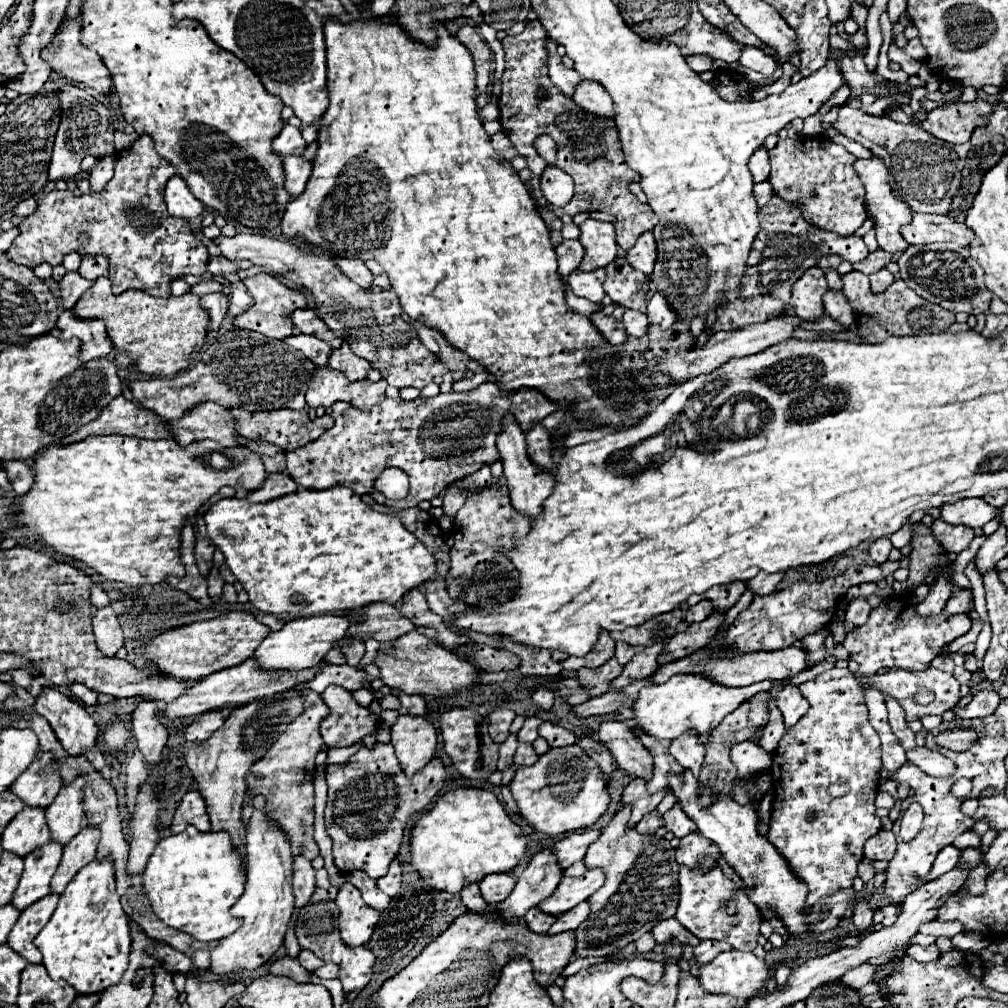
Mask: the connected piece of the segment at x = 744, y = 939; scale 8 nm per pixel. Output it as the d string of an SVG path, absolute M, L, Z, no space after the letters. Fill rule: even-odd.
M714 864L708 872L702 872L698 866L680 866L680 902L674 918L700 940L724 940L736 950L754 950L758 946L756 940L760 934L760 922L763 921L759 908L736 888L732 880L724 876L718 864ZM730 904L736 906L734 914L728 912Z

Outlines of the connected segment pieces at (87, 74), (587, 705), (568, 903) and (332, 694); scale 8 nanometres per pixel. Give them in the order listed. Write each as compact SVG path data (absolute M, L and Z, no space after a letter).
M66 18L66 20L62 20L62 24L56 30L52 42L42 50L40 56L50 64L52 70L56 70L58 74L62 74L68 80L82 82L82 84L94 88L100 94L108 94L112 90L112 78L110 78L108 68L102 64L102 60L92 50L88 50L80 42L80 24L78 24L78 18L72 18L72 20Z
M652 676L642 678L642 680L634 680L634 682L630 682L630 684L628 684L626 688L622 688L622 690L610 688L606 694L596 696L596 698L590 698L590 700L584 702L582 706L574 708L574 712L576 712L578 716L582 716L582 718L586 718L586 716L596 716L596 714L616 714L616 712L622 714L622 710L630 708L630 702L634 702L634 700L638 698L640 688L650 686L650 684L654 684L654 682L652 682Z
M592 868L588 870L584 876L578 878L562 878L562 884L558 884L554 896L550 896L550 900L544 900L538 908L548 914L562 914L570 908L574 908L576 904L580 904L582 900L588 900L602 884L604 884L606 876L602 874L600 868Z
M328 686L320 696L330 708L330 716L320 726L326 746L350 746L376 730L368 708L360 706L352 692L340 686Z

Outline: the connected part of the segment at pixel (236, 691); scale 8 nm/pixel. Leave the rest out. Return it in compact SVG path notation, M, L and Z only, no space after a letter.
M248 658L246 662L242 662L234 668L226 668L226 670L220 670L220 672L214 672L214 674L202 678L188 692L184 692L178 700L168 704L164 716L166 718L184 718L184 716L202 714L202 712L208 712L208 710L232 708L232 706L246 704L246 702L256 700L256 698L264 698L264 696L272 696L272 694L282 692L282 690L290 690L298 684L308 684L310 680L314 680L314 676L318 672L320 672L320 664L316 664L312 668L306 668L306 670L298 670L298 672L290 672L290 670L264 670L262 672L256 658Z

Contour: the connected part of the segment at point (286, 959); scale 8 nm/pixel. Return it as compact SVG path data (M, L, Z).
M282 956L278 960L274 960L272 964L268 964L270 974L278 974L278 976L290 976L296 982L310 982L308 972L300 966L300 962L296 958L290 956Z

